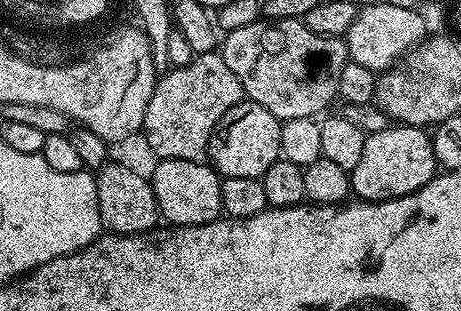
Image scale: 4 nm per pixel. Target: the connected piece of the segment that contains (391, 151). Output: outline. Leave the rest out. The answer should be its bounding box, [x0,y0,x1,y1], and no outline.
[350,125,438,203]

